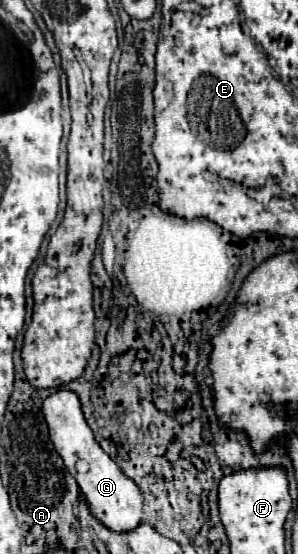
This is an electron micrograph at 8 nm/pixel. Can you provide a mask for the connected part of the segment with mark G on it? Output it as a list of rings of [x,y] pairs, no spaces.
[[[60,389],[44,401],[42,413],[50,429],[50,439],[70,475],[78,481],[92,515],[112,531],[130,531],[138,527],[142,521],[142,491],[94,439],[94,433],[84,419],[78,395],[70,389]]]

